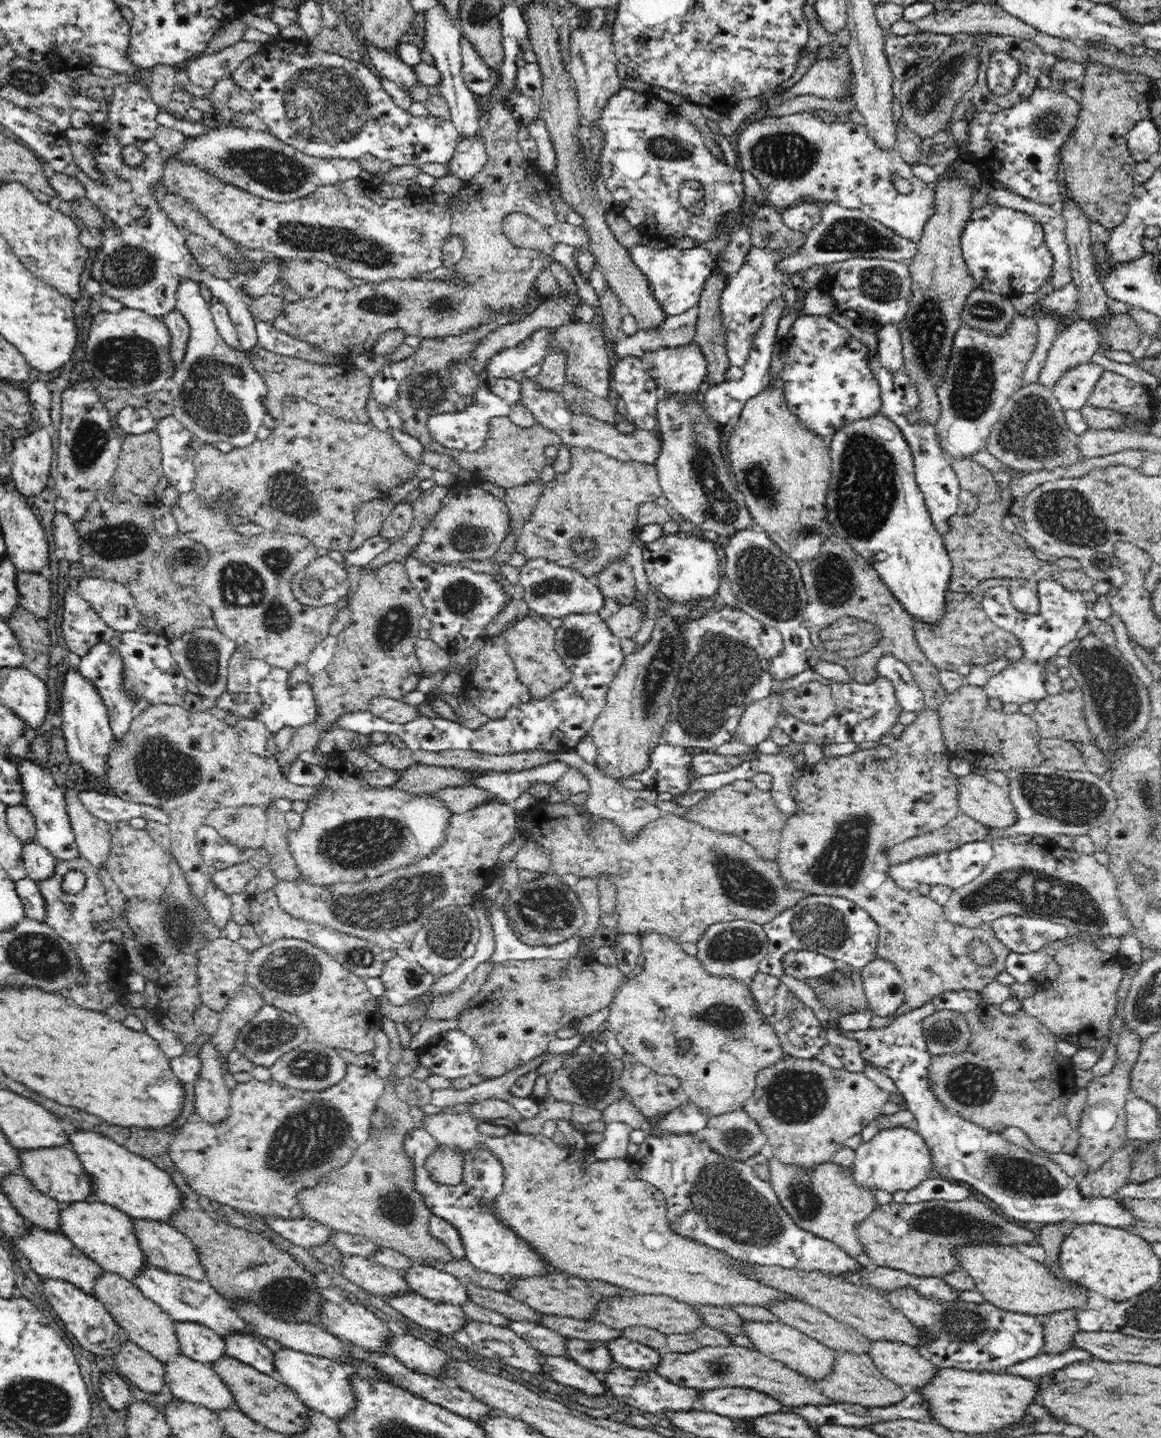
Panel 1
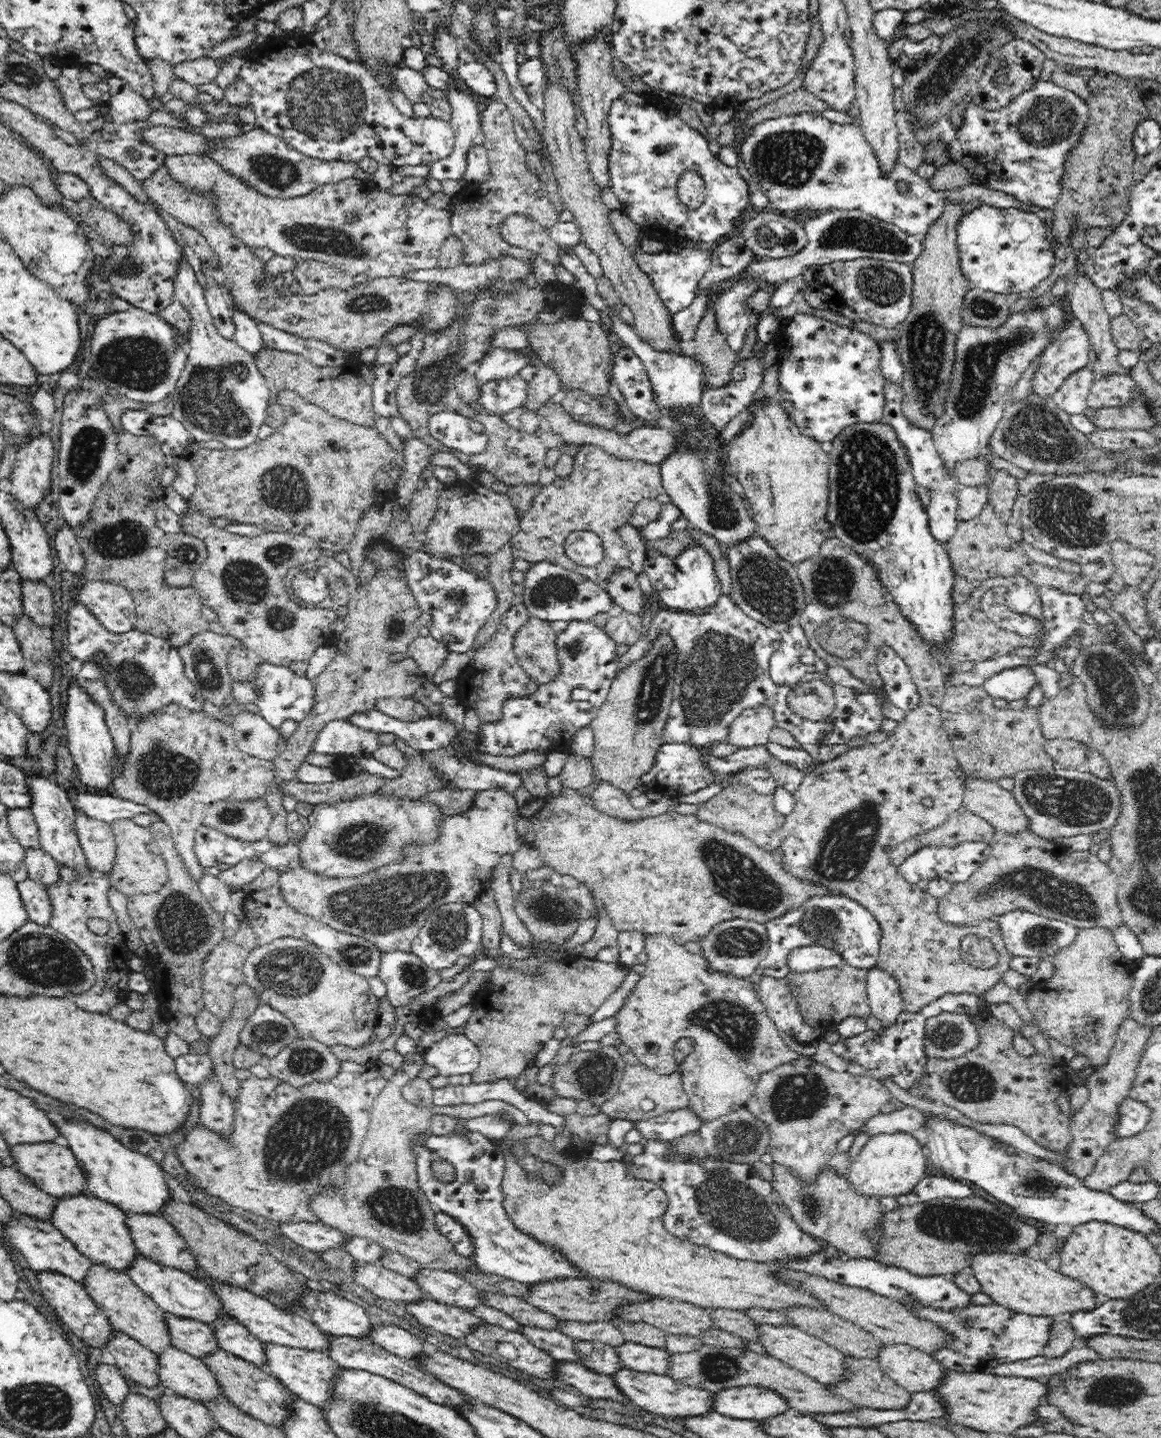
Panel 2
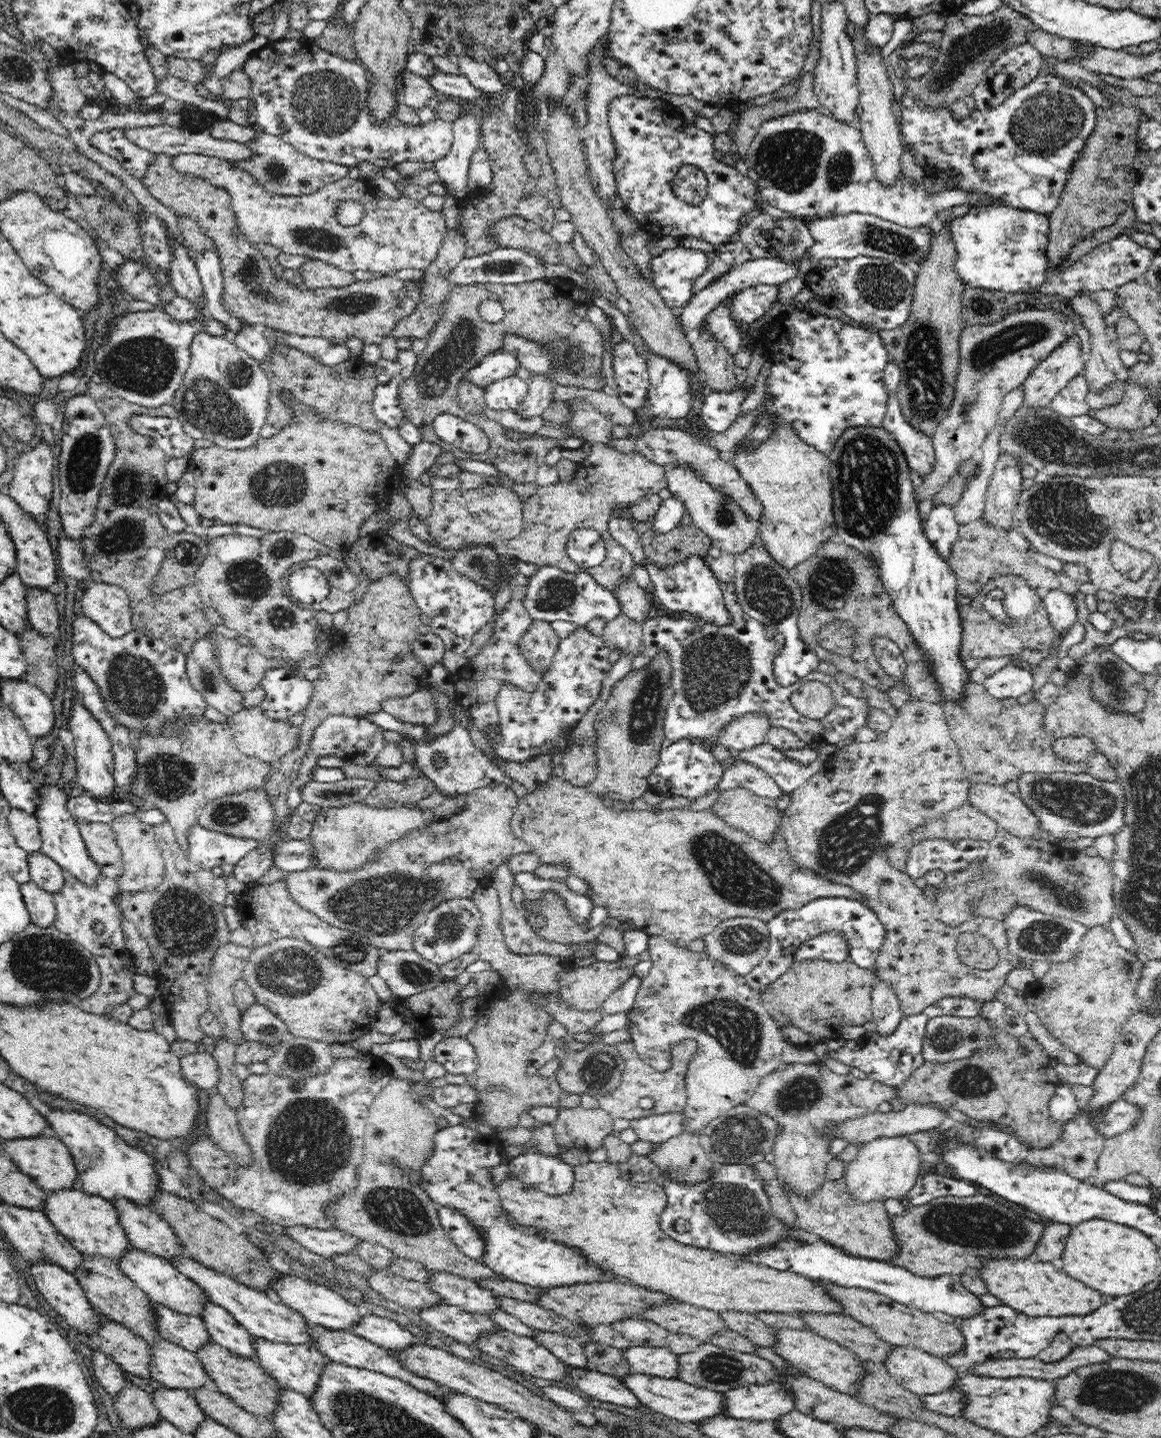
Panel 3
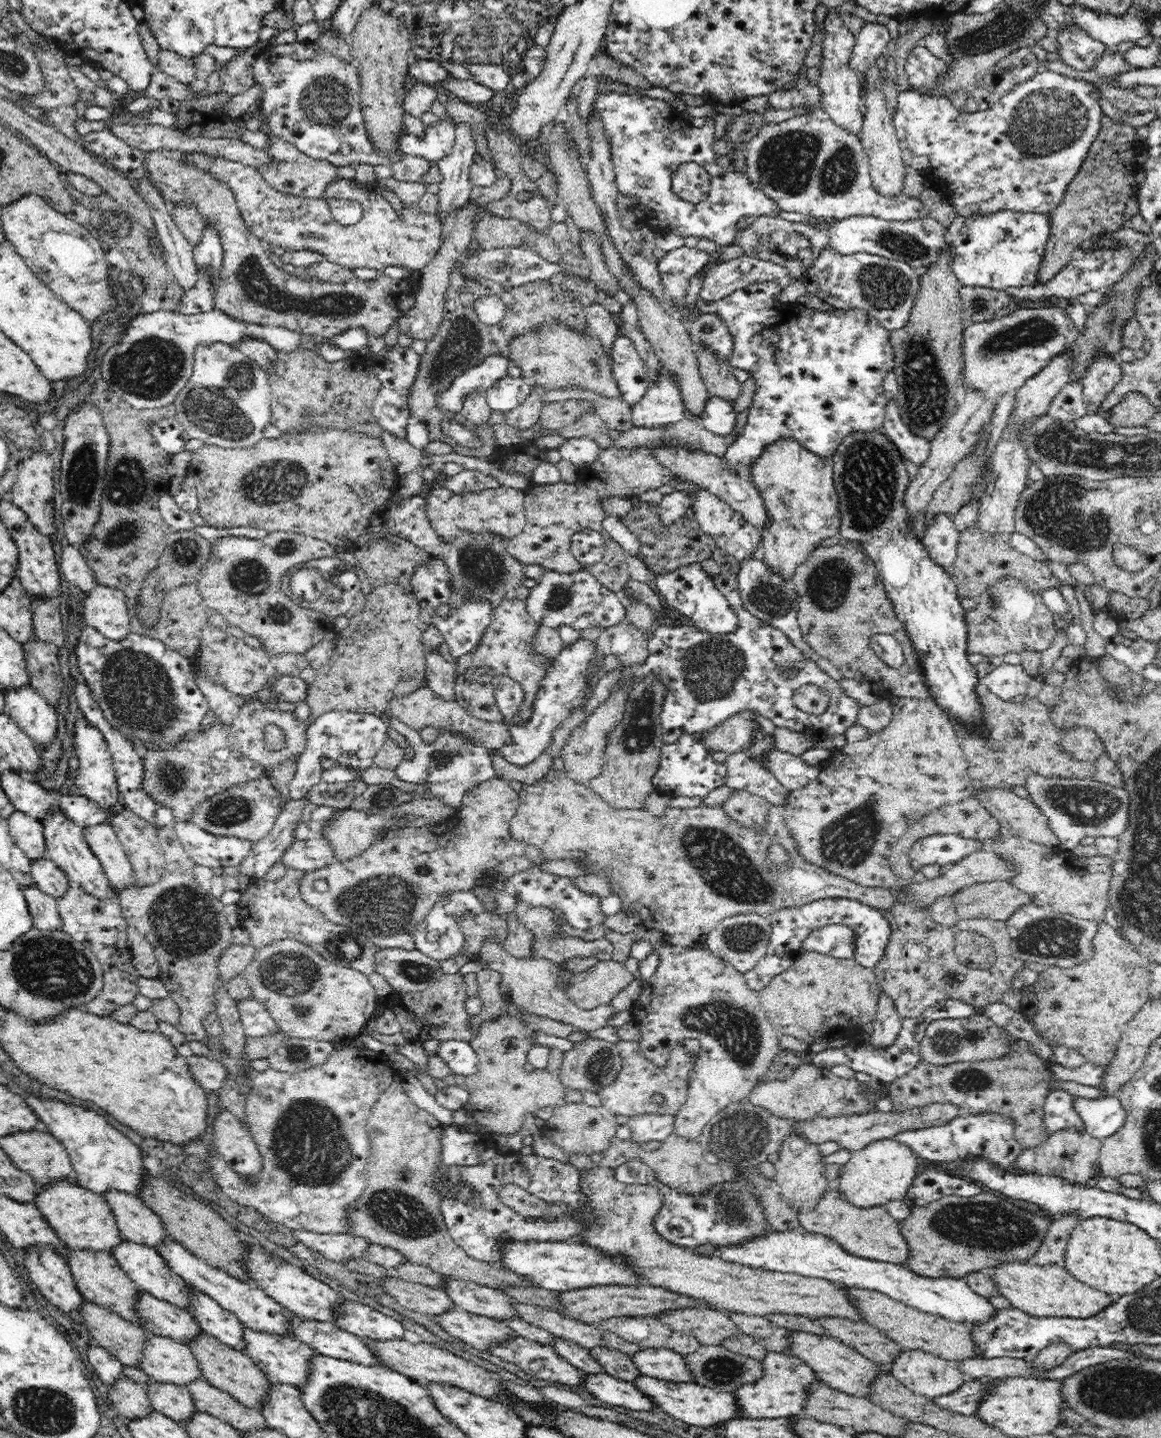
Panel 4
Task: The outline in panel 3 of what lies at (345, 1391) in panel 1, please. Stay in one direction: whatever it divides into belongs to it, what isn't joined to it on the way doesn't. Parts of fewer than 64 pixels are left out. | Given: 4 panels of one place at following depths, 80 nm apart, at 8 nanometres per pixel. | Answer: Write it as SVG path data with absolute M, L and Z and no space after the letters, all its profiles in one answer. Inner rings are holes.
M259 1336L252 1337L253 1359L264 1369L279 1385L288 1386L308 1396L320 1374L320 1368L327 1360L310 1342L272 1342Z

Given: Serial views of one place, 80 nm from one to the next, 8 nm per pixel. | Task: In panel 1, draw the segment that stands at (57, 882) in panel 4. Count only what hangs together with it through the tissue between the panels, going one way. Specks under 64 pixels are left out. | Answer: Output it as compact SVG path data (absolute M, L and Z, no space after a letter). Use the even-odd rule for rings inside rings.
M26 844L23 848L23 866L28 877L38 882L46 882L56 878L56 864L58 860L48 853L42 846Z

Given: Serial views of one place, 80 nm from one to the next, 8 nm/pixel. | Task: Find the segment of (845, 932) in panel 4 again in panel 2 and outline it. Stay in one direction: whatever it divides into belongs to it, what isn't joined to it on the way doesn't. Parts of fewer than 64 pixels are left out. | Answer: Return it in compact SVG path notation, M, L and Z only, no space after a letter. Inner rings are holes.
M815 943L792 950L789 967L794 970L814 970L818 966L839 966L845 962L839 948Z

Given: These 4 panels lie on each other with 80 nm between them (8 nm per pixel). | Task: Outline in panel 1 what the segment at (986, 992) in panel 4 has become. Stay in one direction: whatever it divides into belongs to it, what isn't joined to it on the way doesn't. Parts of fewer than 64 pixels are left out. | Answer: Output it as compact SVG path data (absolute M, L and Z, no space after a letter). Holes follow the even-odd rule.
M925 706L922 710L912 713L912 720L910 724L906 724L902 734L896 737L894 742L890 744L876 743L873 745L863 745L861 748L856 749L856 752L852 752L848 755L841 755L835 757L824 756L821 761L818 761L815 765L809 767L809 769L802 771L799 774L798 782L795 784L798 794L796 794L795 802L797 804L797 810L792 816L788 816L784 827L780 833L781 841L778 846L778 852L776 857L780 862L780 873L784 876L784 879L792 885L792 887L803 888L809 890L812 895L824 895L840 896L854 901L860 908L867 910L874 921L879 926L879 948L877 950L877 958L880 961L888 962L902 977L902 985L904 985L904 1004L914 1010L924 1006L927 1002L934 1000L936 996L943 992L958 992L958 991L976 991L980 993L982 989L985 989L988 984L996 981L998 974L1007 970L1006 961L1010 950L1006 948L1004 944L996 937L996 932L989 923L983 923L981 926L969 929L968 927L962 927L961 925L955 925L948 922L942 915L942 905L936 902L929 894L922 894L917 888L904 888L900 887L900 884L896 883L896 879L892 879L892 864L888 861L888 852L894 846L902 844L902 841L907 841L922 834L936 831L941 827L944 827L948 822L952 821L958 814L960 814L960 796L959 796L959 778L952 770L950 770L950 762L954 755L947 747L939 717L938 709ZM976 939L978 944L976 948L967 948L968 943Z

